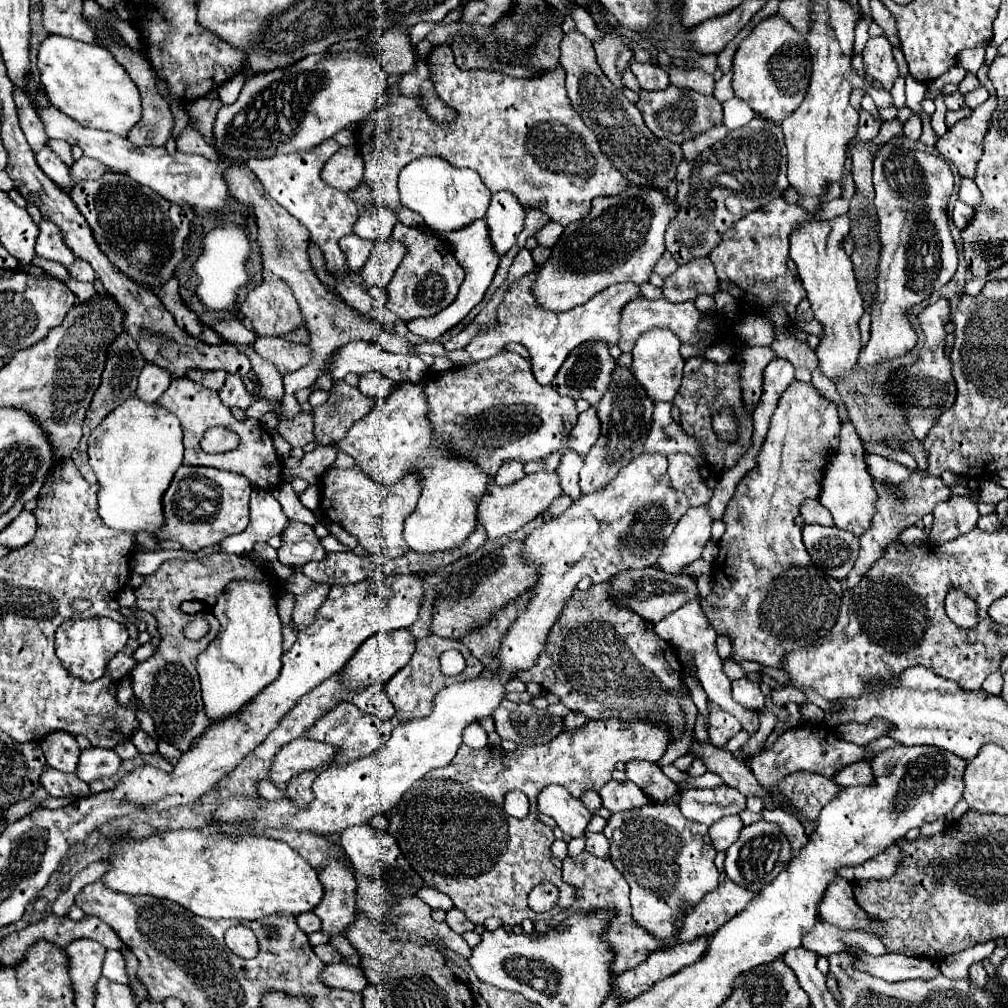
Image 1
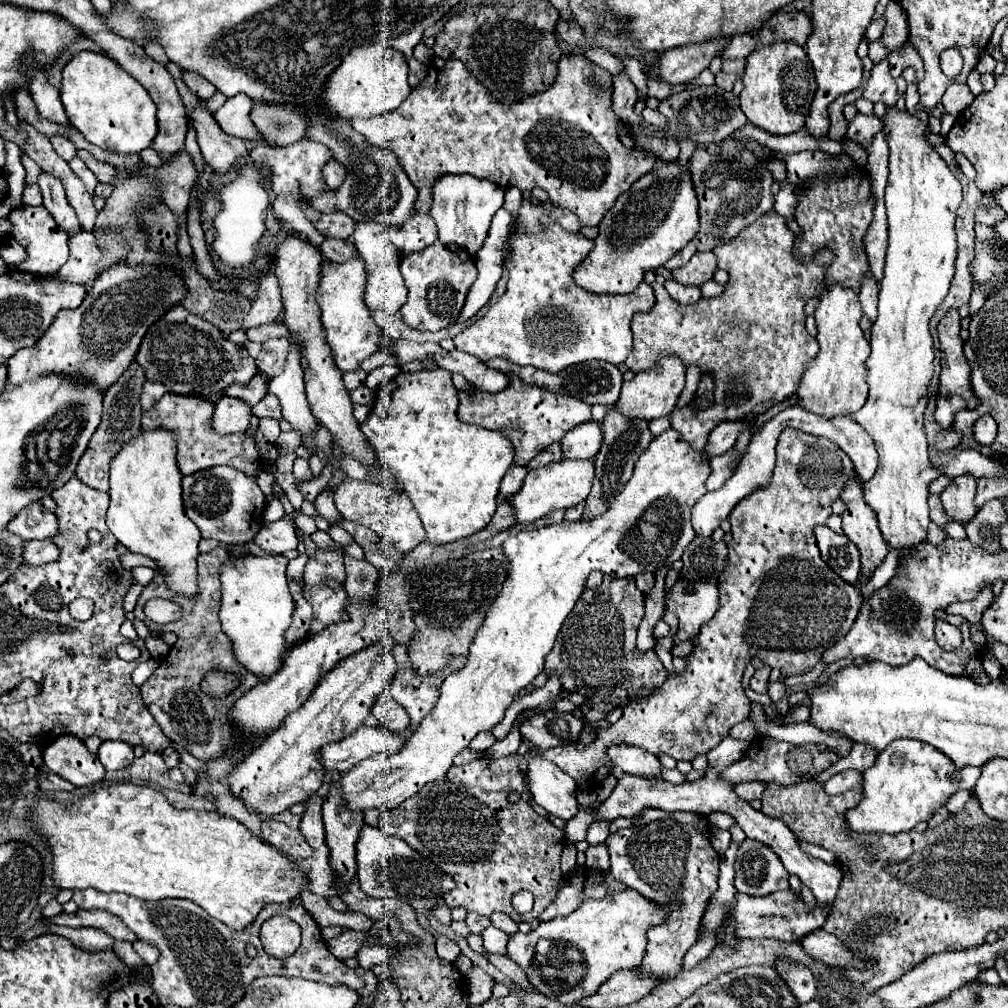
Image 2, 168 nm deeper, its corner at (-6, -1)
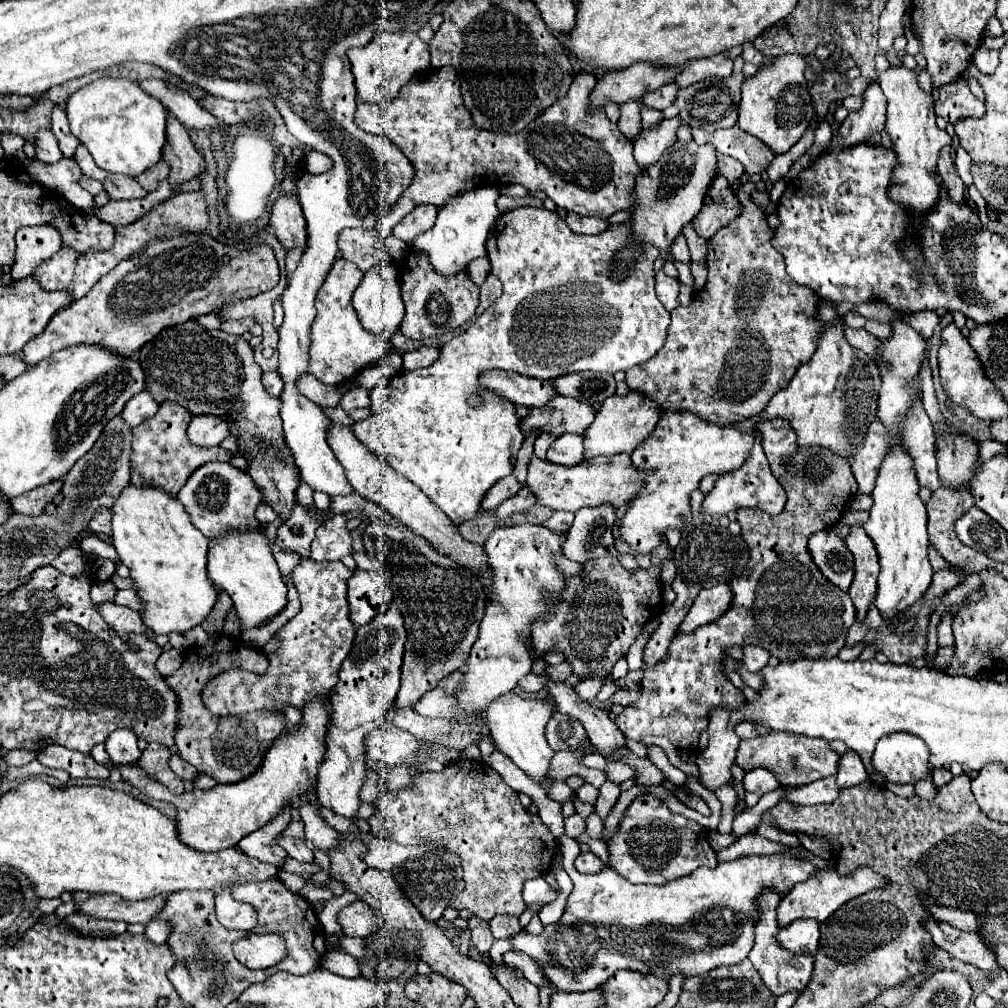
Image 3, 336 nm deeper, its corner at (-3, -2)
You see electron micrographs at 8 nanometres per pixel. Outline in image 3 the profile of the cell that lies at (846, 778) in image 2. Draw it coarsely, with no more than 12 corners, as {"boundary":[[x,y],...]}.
{"boundary":[[836,777],[800,785],[784,795],[798,805],[836,801]]}

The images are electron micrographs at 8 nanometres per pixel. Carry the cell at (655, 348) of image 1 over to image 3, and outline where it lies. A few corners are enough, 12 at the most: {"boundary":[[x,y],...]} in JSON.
{"boundary":[[614,393],[584,433],[584,457],[632,453],[662,407]]}

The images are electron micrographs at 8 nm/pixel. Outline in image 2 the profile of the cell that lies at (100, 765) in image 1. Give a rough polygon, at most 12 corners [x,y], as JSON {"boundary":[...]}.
{"boundary":[[103,742],[97,758],[107,770],[131,764],[133,746]]}

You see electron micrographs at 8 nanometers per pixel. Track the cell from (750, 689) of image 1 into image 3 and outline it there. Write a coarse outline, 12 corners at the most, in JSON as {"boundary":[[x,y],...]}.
{"boundary":[[744,647],[742,665],[750,673],[760,673],[768,665],[768,651]]}

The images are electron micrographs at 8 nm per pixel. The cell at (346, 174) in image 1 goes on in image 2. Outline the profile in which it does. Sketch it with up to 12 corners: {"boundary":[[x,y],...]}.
{"boundary":[[331,158],[323,166],[329,188],[345,180],[343,164]]}

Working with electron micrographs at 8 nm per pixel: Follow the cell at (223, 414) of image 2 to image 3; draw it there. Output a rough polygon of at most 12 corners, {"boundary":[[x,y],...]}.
{"boundary":[[214,415],[192,417],[188,437],[198,447],[216,447],[230,423]]}

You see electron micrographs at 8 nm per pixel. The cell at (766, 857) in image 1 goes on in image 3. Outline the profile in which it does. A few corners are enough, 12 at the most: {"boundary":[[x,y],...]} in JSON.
{"boundary":[[762,889],[748,959],[776,995],[802,993],[814,957],[784,949],[776,935],[782,895]]}

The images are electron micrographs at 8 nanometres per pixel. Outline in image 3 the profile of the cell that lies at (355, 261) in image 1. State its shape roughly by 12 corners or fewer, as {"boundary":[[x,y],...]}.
{"boundary":[[336,259],[318,295],[308,373],[346,383],[394,349],[364,329],[364,273]]}

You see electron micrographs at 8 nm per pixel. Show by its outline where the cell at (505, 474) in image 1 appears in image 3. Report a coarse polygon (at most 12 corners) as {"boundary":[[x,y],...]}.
{"boundary":[[514,475],[502,479],[484,497],[484,511],[514,497],[522,485]]}

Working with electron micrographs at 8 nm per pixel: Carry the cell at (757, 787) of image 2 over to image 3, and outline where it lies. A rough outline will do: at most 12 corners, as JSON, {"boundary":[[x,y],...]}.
{"boundary":[[752,769],[744,789],[760,797],[780,783],[768,769]]}

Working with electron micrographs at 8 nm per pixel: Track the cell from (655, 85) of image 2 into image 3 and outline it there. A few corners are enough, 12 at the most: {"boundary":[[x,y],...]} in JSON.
{"boundary":[[676,83],[646,93],[642,101],[648,107],[664,109],[672,105],[678,93]]}

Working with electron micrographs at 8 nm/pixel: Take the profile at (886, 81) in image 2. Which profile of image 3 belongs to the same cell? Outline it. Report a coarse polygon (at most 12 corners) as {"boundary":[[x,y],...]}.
{"boundary":[[874,81],[840,125],[836,147],[864,143],[884,129],[886,97]]}

